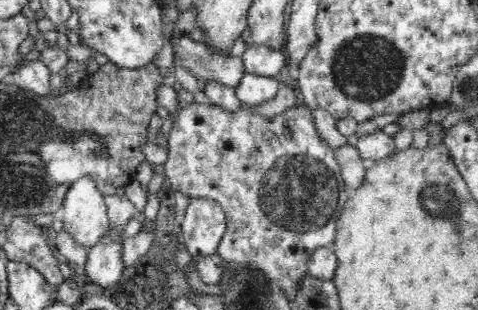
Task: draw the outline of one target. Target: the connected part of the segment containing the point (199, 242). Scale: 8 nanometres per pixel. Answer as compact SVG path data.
M191 198L181 221L182 242L193 258L207 257L217 252L227 227L224 210L213 200Z

